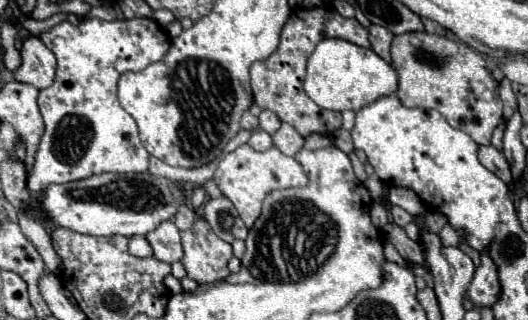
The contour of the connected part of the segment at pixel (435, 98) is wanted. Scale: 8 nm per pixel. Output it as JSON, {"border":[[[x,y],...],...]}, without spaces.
{"border":[[[406,32],[400,36],[394,36],[392,40],[392,68],[398,72],[398,98],[406,108],[434,108],[438,110],[450,126],[456,126],[458,130],[464,130],[476,144],[490,144],[492,132],[502,116],[502,102],[498,94],[490,90],[490,84],[496,84],[492,74],[486,68],[486,60],[474,52],[464,42],[454,42],[438,34],[428,32]]]}

